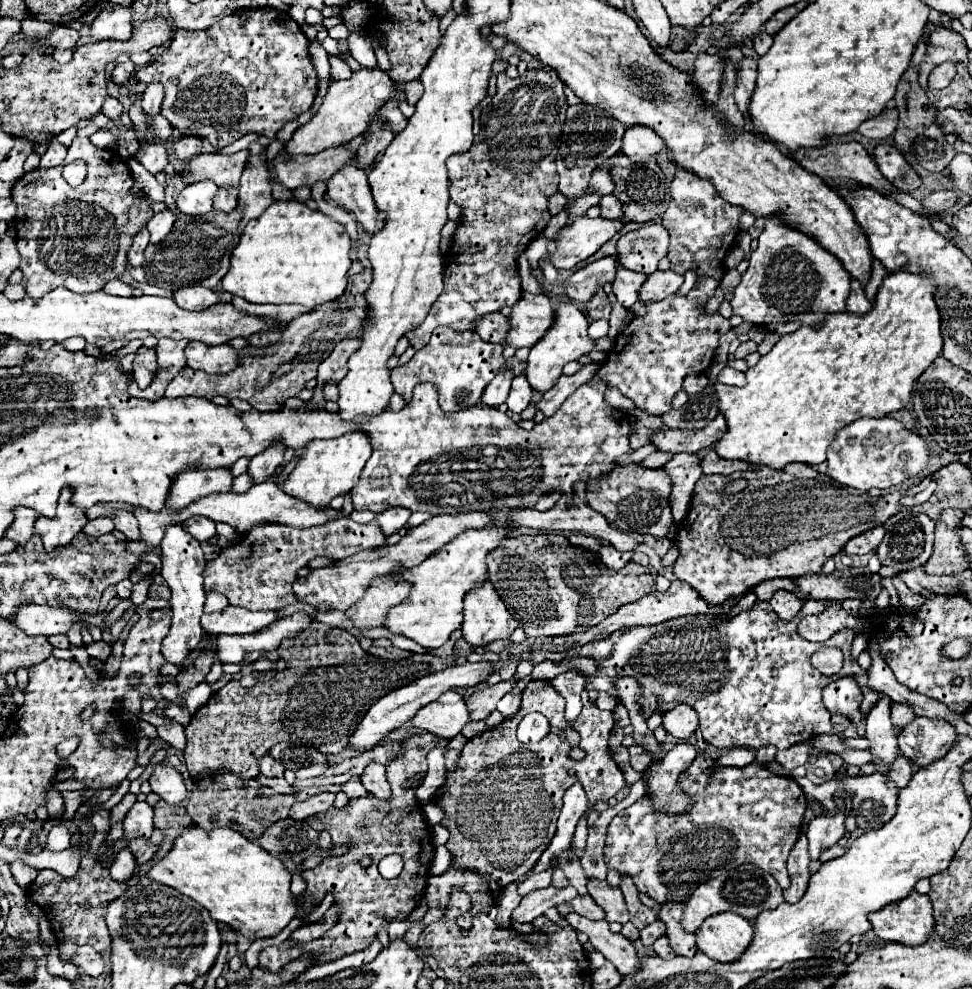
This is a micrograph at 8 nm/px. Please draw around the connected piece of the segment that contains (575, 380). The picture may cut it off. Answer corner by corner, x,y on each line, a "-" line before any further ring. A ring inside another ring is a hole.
588,363
576,375
570,375
570,377
564,375
562,379
558,379
558,383
550,391
546,391
540,399
540,403
538,403
538,409
544,413
544,417
554,415
560,409
560,405
566,401
566,397
574,389
578,389
584,381
588,381
590,375
594,375
596,369
598,369
598,363

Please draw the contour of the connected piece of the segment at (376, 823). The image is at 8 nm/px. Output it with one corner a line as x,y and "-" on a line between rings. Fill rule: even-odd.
420,733
402,743
402,757
394,761
394,765
386,765
386,779
392,787
392,799
390,801
378,801
376,797
362,797
352,799
344,809
328,809
326,813
314,815
306,819
314,829
322,831
326,829
332,835
332,841
342,845
350,845
350,851
342,857
326,857
318,867
302,873
302,877
308,883
306,893
302,895
304,911
312,911
328,893
334,895
334,903
340,907
342,917
324,937
316,939
316,943
302,943
294,949
290,947
290,941
284,941
278,947
266,947
260,953
260,965
262,969
282,969
286,961
294,961
294,957
302,953
322,953
328,961
340,959
344,955
350,955
354,951
366,949
378,935
378,931
384,927
384,921
402,921
410,915
410,911
420,903
424,895
426,881
430,877
430,861
434,859
434,845
430,841
430,827
422,815
422,807
418,805
414,797
414,789
402,787
410,775
426,771
426,755
434,747
446,747
446,739
436,739
432,733
-
398,853
404,859
404,871
396,879
384,879
378,873
378,863
382,857
-
364,857
372,859
372,865
364,869
360,861

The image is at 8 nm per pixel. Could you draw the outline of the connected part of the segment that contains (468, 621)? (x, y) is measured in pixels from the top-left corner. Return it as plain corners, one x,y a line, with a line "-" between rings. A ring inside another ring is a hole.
484,581
464,597
464,623
462,635
472,647
484,647
498,639
510,639
518,621
508,613
502,599

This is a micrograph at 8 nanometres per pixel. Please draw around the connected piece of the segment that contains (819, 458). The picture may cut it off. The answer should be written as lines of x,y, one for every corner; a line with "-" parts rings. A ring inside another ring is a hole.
898,271
886,275
882,281
882,287
876,295
876,301
872,305
872,311
866,315
854,315
854,313
832,313
822,327
802,327
794,333
782,335
780,341
774,345
774,349
768,355
762,355
760,361
746,371
746,385
744,387
726,387
722,383
714,383
716,395
718,395
718,411
726,419
726,433
714,443
716,453
722,459
738,459
738,461
748,461
752,465
764,465
770,469
784,469
790,463
806,463
810,467
820,465
826,459
826,449
834,439
834,433
838,429
844,429
846,425
854,423
860,417
886,417
888,413
900,411
908,405
914,389
914,381
928,369
928,365
942,353
942,335
940,335
940,315
934,303
934,281
926,275
912,275
908,271

